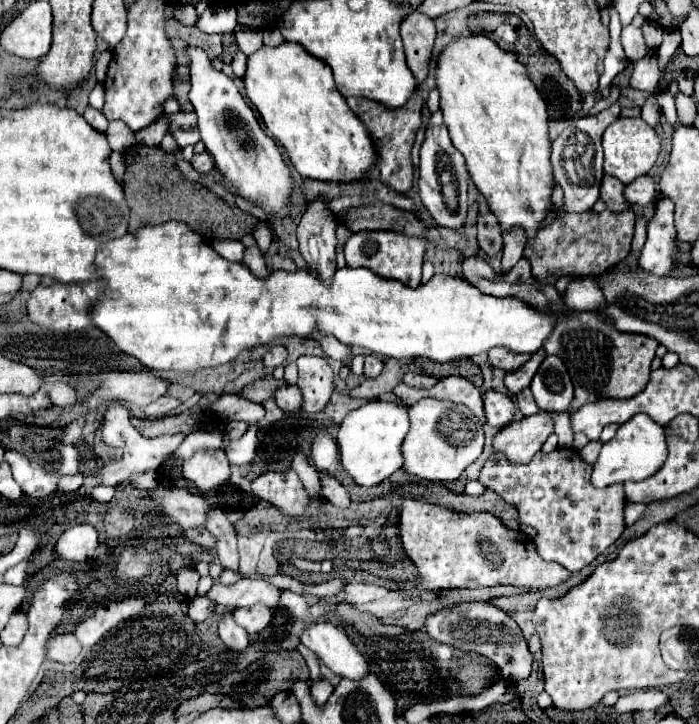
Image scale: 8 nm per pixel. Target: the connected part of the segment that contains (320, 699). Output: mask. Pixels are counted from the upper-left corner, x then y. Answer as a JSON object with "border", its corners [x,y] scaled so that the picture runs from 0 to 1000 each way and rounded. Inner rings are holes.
{"border":[[[469,939],[446,942],[446,964],[452,967],[452,972],[464,972],[472,964],[475,953],[478,953],[478,948]]]}

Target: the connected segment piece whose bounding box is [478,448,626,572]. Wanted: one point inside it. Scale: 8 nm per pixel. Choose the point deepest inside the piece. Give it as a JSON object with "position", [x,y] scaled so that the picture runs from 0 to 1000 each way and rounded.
{"position":[791,681]}

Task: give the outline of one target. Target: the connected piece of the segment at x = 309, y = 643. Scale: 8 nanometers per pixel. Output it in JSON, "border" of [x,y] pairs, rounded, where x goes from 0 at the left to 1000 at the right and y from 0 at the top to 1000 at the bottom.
{"border":[[[441,862],[429,884],[478,931],[489,936],[515,939],[529,931],[524,909],[509,898],[509,892],[498,884],[498,878],[478,862]]]}

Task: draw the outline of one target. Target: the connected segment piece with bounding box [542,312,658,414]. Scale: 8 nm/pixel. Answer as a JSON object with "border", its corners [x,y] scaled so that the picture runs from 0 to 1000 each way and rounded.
{"border":[[[818,431],[793,450],[790,461],[778,470],[781,489],[801,492],[821,528],[821,552],[813,561],[813,572],[824,569],[841,555],[856,550],[904,550],[916,544],[930,525],[930,503],[938,489],[941,472],[918,461],[893,461],[870,450],[847,431]]]}

